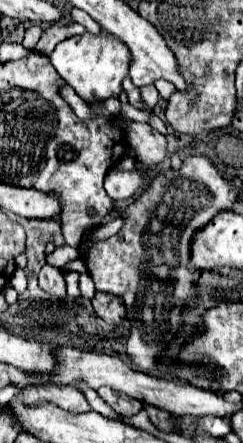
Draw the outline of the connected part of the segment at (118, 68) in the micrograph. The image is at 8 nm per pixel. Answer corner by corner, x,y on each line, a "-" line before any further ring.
106,31
98,37
92,33
84,33
82,37
70,37
56,45
50,53
50,61
62,79
84,99
84,101
106,101
110,97
118,97
122,91
122,81
130,69
130,49
124,43

